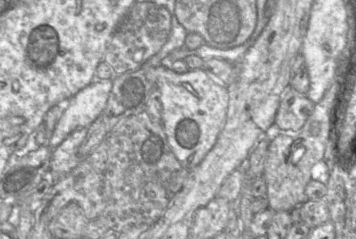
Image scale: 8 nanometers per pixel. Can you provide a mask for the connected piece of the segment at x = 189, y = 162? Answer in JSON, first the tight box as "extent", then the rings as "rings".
{"extent":[155,65,229,169],"rings":[[[163,65],[155,67],[155,86],[157,86],[161,92],[163,109],[161,123],[167,136],[169,146],[175,157],[185,168],[193,169],[212,149],[224,128],[229,104],[227,86],[219,84],[201,68],[190,69],[180,74]]]}

